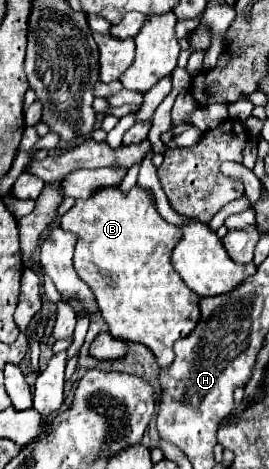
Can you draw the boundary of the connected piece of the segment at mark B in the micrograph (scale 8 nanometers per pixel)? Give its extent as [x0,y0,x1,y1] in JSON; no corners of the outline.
[60,184,199,366]

